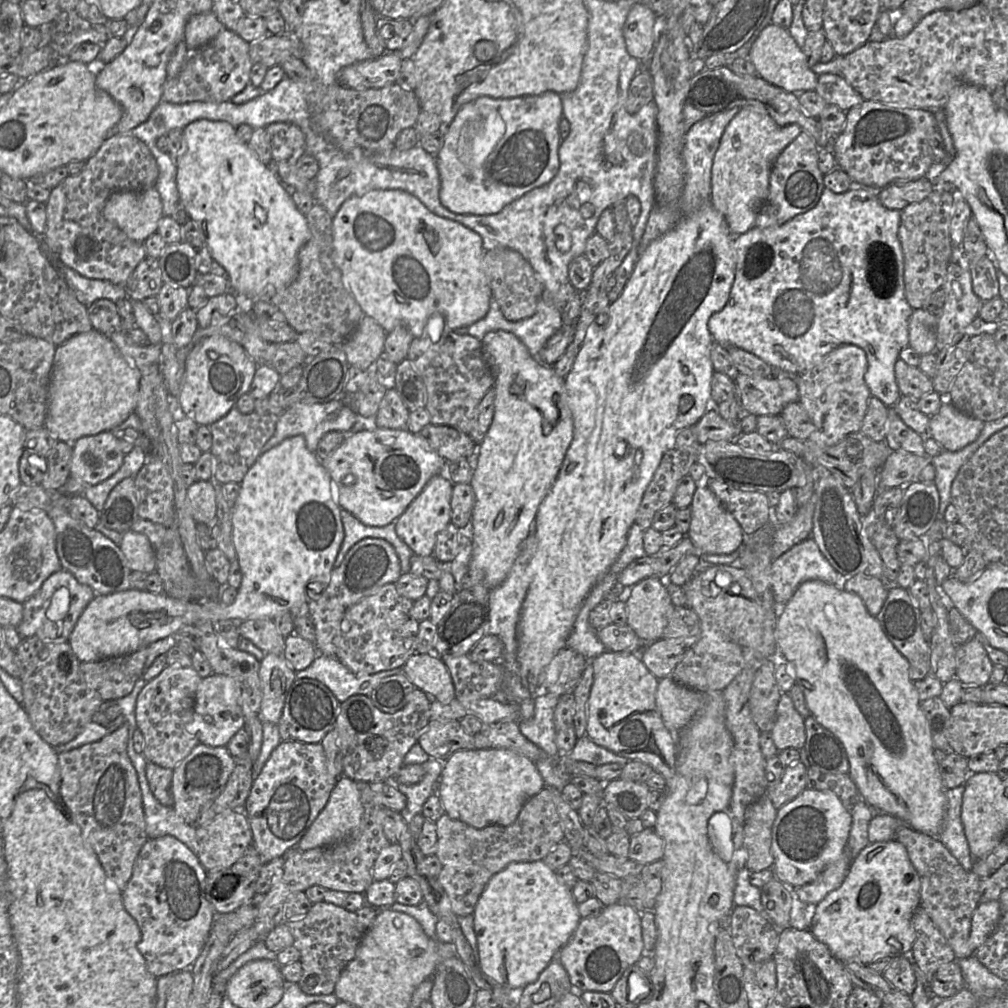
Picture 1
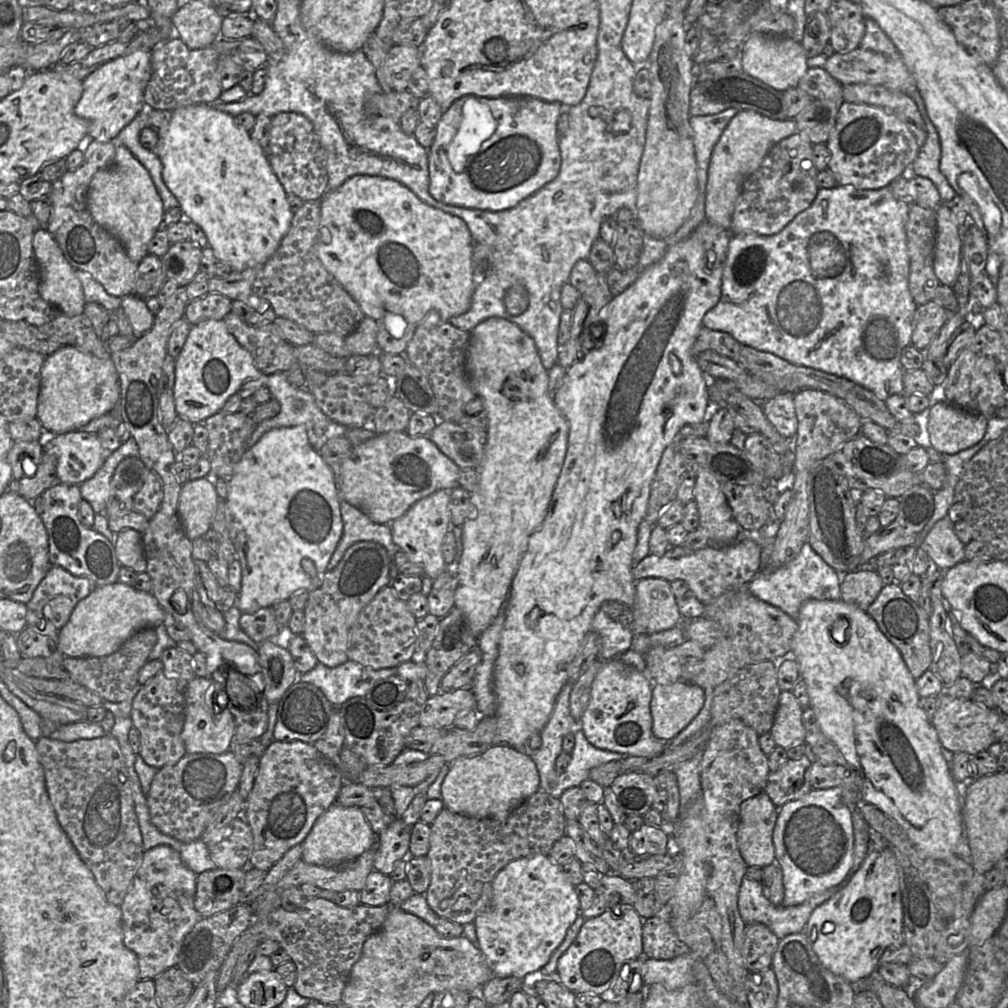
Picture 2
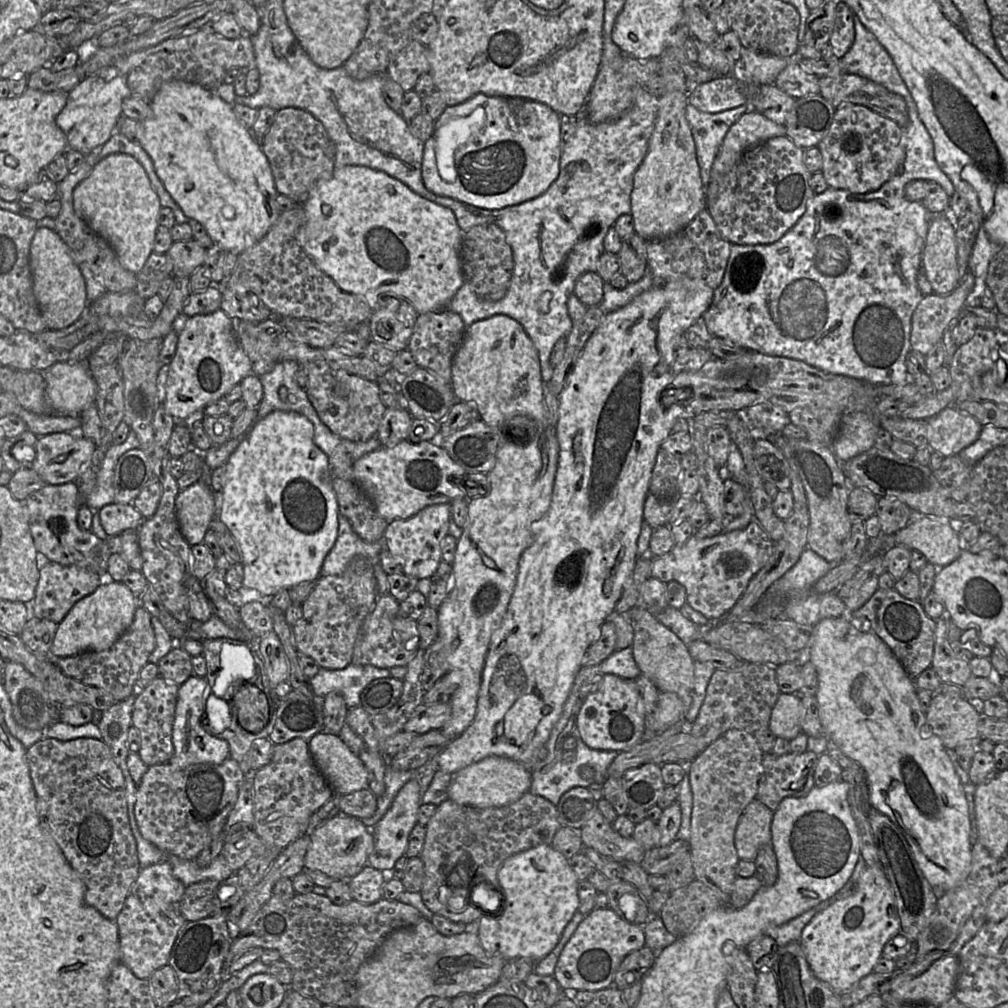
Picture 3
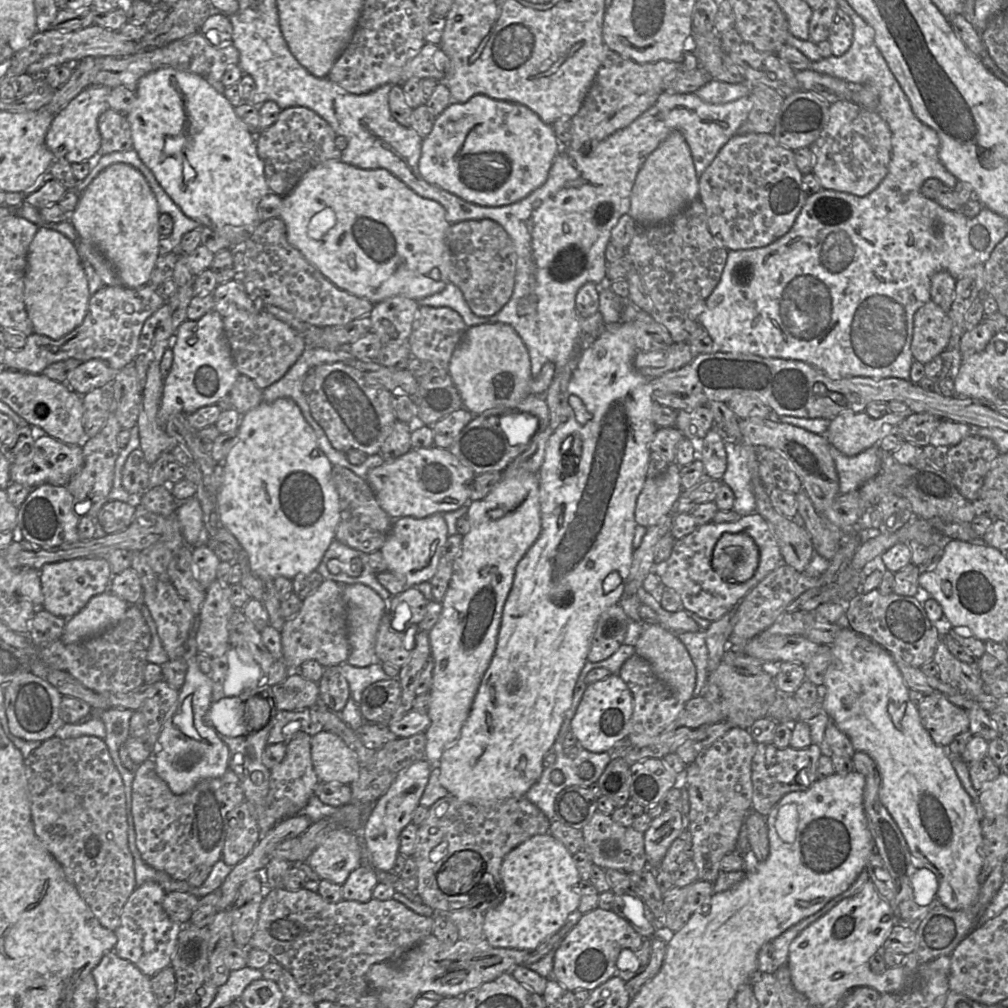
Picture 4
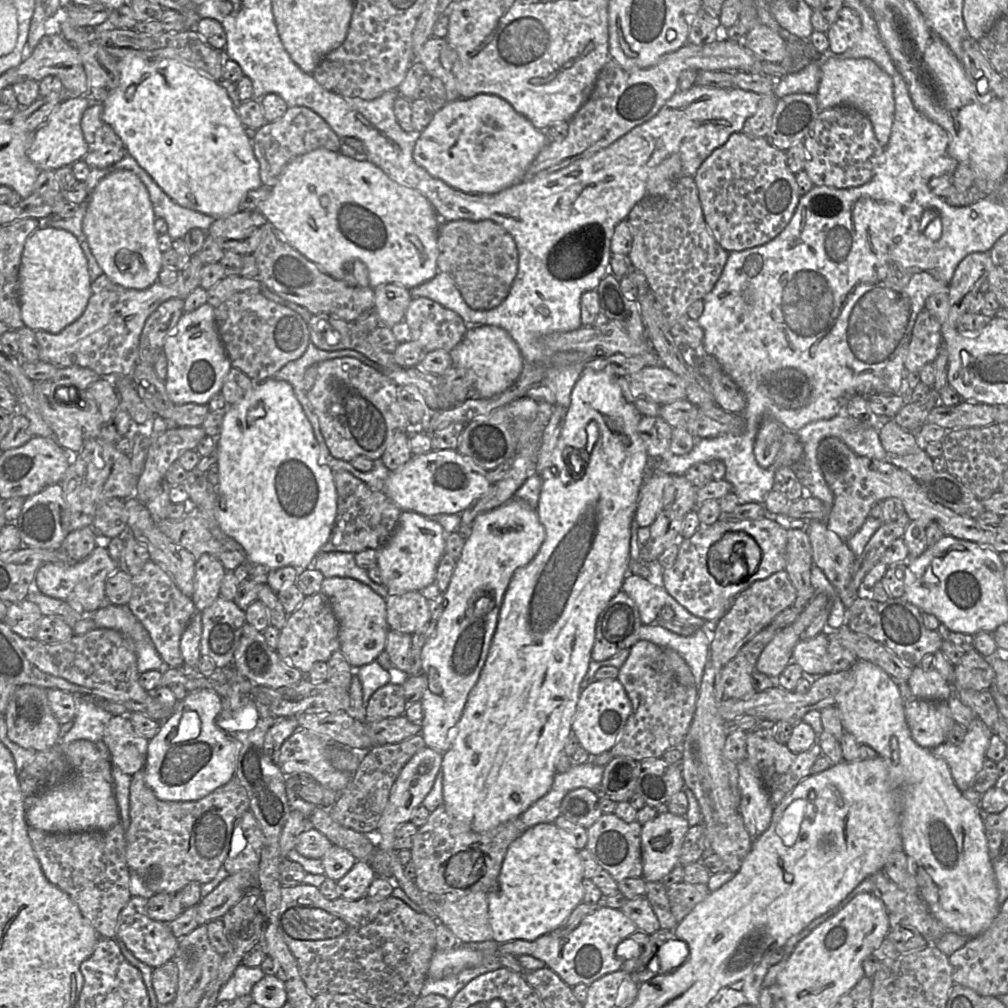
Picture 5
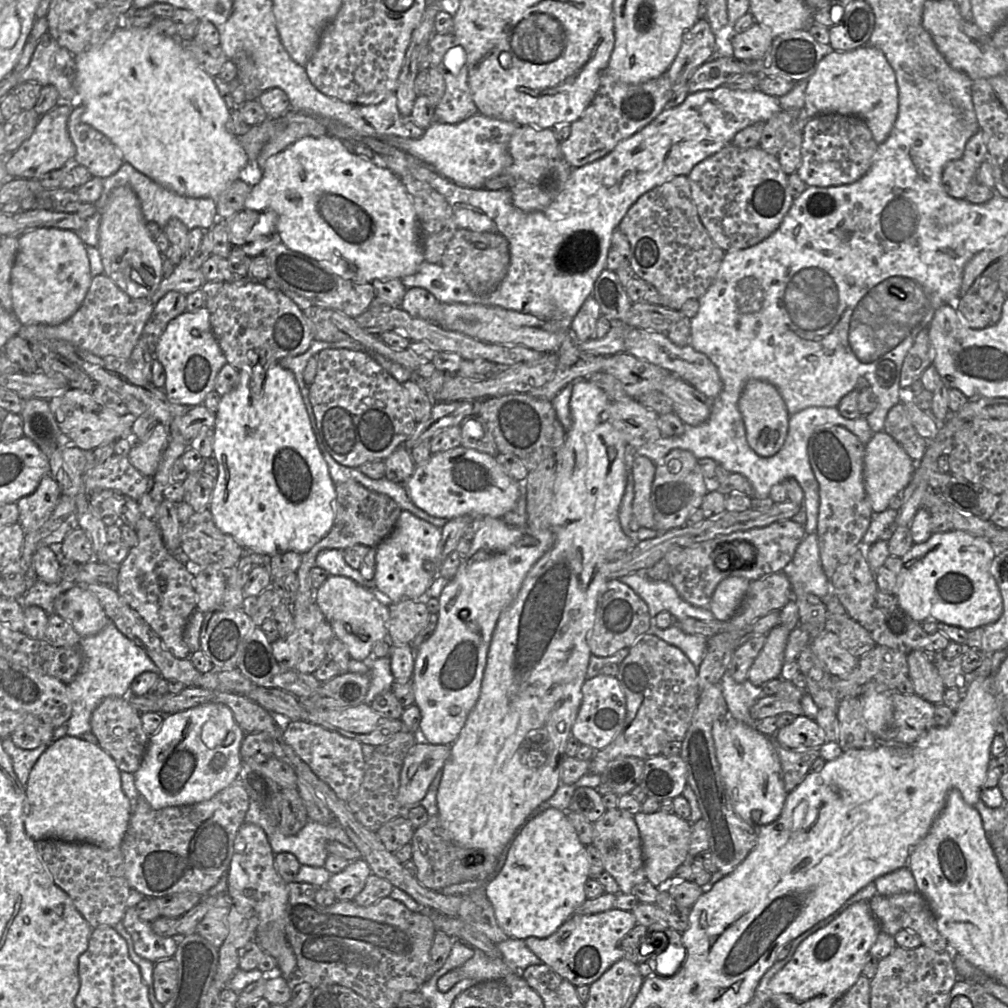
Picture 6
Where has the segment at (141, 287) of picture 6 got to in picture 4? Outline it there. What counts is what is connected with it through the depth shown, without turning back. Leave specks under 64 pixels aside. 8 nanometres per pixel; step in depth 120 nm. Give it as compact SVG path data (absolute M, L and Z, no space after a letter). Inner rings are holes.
M119 162L102 170L79 194L70 223L79 237L92 243L113 266L122 285L137 288L149 283L160 255L159 216L155 194L143 174Z

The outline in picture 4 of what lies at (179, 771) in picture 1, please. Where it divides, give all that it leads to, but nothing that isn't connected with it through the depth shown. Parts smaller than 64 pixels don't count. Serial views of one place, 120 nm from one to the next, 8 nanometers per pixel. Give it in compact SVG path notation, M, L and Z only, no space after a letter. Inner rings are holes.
M153 758L145 760L134 772L132 783L132 817L136 846L142 860L150 867L167 873L175 880L187 880L199 866L213 867L222 858L228 814L245 801L244 792L237 775L228 768L219 778L207 778L198 782L185 794L175 795L156 771Z

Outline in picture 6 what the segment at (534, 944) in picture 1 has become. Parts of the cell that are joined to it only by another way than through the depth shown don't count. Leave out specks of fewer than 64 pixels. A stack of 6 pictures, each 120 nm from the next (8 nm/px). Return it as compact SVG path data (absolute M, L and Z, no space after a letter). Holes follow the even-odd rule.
M549 808L528 820L516 833L502 869L486 881L484 891L493 905L498 925L509 938L547 938L586 900L588 872L586 848L580 842L566 812Z

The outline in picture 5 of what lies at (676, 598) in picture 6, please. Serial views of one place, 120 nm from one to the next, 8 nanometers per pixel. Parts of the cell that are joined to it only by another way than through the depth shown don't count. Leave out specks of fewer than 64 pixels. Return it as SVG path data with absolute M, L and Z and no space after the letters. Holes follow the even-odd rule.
M628 573L623 580L622 590L635 602L643 625L654 623L663 606L670 606L676 618L695 627L702 627L706 623L681 606L664 587L654 585L639 575Z

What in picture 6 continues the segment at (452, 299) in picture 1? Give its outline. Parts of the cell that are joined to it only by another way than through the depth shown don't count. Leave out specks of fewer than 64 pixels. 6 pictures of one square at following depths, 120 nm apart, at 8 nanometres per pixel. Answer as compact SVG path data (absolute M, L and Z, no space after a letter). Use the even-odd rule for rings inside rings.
M330 134L323 137L301 138L285 150L268 158L261 169L259 180L252 186L250 193L245 199L244 208L258 213L266 210L273 211L276 214L275 229L281 243L292 251L331 266L335 269L336 274L356 284L372 283L374 280L402 279L416 273L419 265L425 261L413 202L400 178L389 168L382 166L381 163L373 163L351 153L344 146L342 140Z

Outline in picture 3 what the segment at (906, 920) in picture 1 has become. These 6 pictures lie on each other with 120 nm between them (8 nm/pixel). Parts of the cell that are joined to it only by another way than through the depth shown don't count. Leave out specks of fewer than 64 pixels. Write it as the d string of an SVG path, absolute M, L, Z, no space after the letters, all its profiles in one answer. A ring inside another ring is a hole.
M868 866L854 894L818 913L803 929L799 943L814 975L842 993L874 972L886 942L901 931L893 888L880 866Z

